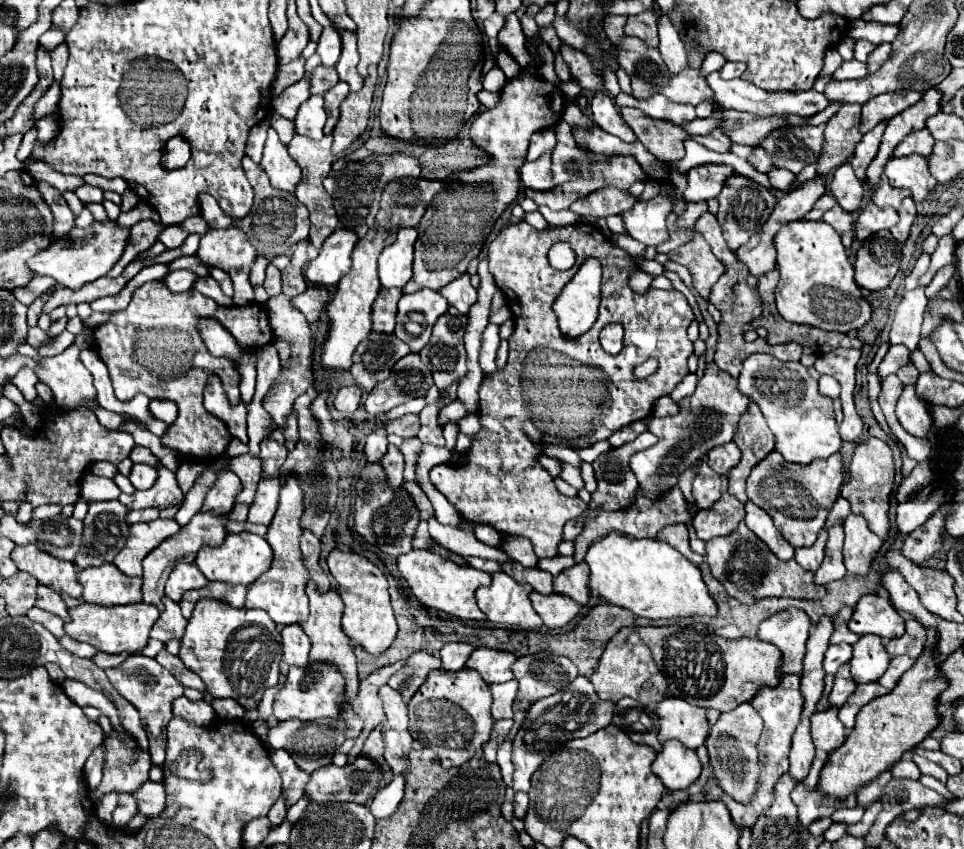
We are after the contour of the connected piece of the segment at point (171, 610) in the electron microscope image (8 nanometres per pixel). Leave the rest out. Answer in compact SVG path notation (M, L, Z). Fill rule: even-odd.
M165 597L163 603L165 603L165 611L153 625L151 639L159 639L163 643L169 639L181 639L185 633L185 627L187 627L187 619L181 615L179 605L175 605L169 597Z

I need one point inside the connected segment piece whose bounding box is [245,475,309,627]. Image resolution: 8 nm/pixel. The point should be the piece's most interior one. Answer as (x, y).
(281, 591)

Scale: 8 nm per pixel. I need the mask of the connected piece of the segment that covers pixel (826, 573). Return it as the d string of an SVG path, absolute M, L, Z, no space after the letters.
M835 521L833 527L829 529L829 539L825 547L825 559L821 567L815 573L815 583L825 585L829 581L843 579L846 575L846 567L843 559L844 530L843 521Z

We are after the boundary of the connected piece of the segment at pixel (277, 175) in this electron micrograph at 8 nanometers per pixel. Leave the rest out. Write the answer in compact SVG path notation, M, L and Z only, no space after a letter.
M269 129L269 137L267 137L265 149L263 149L261 167L269 175L271 185L275 189L281 189L281 191L287 191L287 193L295 193L295 187L301 181L301 169L291 159L287 147L279 141L275 129Z

